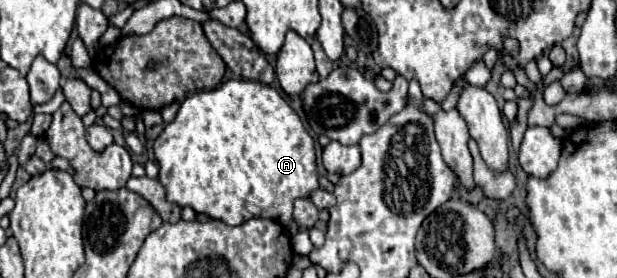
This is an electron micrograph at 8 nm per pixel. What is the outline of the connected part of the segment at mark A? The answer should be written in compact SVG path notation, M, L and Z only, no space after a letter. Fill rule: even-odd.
M228 80L214 90L188 96L176 112L176 118L166 124L162 134L154 140L154 156L160 166L158 180L166 188L170 202L190 206L228 226L238 226L260 216L288 226L292 222L294 200L306 198L318 188L312 136L304 130L298 114L272 86L254 80Z

